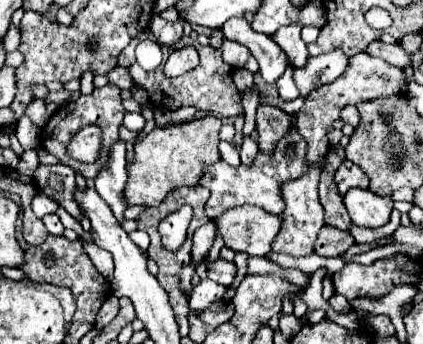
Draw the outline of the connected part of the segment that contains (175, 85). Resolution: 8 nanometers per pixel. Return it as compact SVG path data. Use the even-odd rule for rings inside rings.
M184 36L176 46L168 48L162 46L163 50L163 63L154 72L150 72L144 80L146 84L136 84L140 88L144 88L148 92L148 98L150 98L150 104L154 106L164 106L168 110L178 110L178 108L186 108L186 106L194 106L198 110L204 110L204 112L212 112L212 114L220 114L222 118L234 118L238 114L242 114L242 104L240 104L240 94L232 82L232 68L230 64L226 64L222 60L222 52L212 48L212 46L202 46L197 40L194 40L193 36ZM193 46L197 49L200 55L200 64L178 76L178 78L164 78L163 67L165 61L169 55L177 48ZM206 88L208 90L202 90Z

